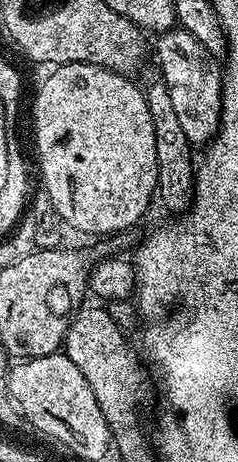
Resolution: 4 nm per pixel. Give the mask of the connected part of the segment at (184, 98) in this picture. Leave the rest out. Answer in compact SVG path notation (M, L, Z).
M173 27L157 36L156 57L162 82L169 91L176 118L192 147L207 146L218 134L222 117L222 80L217 58L186 30Z

